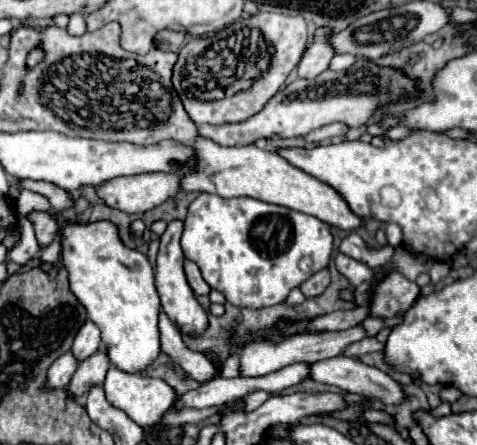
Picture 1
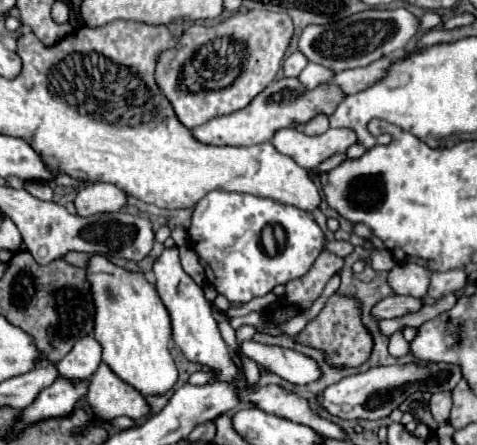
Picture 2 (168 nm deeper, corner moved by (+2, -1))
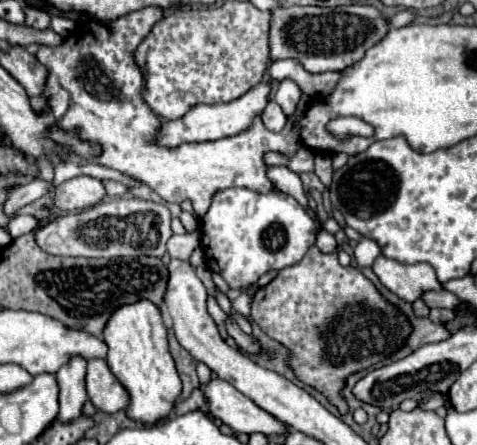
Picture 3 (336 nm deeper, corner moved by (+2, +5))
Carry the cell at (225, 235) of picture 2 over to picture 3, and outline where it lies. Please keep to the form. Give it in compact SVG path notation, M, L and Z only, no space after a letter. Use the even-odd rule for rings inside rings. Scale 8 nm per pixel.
M224 189L216 191L210 203L210 209L200 219L202 227L202 251L206 257L206 265L220 273L230 289L248 289L268 271L280 271L288 265L296 265L302 261L306 251L316 243L316 223L304 211L304 207L290 195L274 191L274 193L254 193L250 189Z

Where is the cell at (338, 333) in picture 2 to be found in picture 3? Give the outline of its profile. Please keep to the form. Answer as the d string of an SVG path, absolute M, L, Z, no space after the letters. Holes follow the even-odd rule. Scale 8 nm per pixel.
M316 245L308 249L306 257L298 265L282 269L276 279L272 279L266 287L256 291L252 299L252 321L258 323L266 335L284 343L292 351L290 367L294 369L296 377L302 383L312 385L314 389L324 393L330 399L330 403L334 403L340 409L340 413L348 411L346 403L338 397L338 391L342 389L346 375L368 369L380 359L388 357L390 353L402 347L404 339L410 333L406 317L376 291L370 279L366 279L354 267L342 267L338 263L338 251L322 253ZM338 315L340 331L330 331L330 325Z

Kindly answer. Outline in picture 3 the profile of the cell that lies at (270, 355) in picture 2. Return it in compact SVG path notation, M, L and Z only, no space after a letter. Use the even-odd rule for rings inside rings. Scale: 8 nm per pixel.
M232 319L226 321L226 329L228 329L228 335L236 341L236 345L238 345L242 351L246 351L246 353L250 353L250 355L262 353L262 351L260 351L260 343L258 343L252 335L246 335Z

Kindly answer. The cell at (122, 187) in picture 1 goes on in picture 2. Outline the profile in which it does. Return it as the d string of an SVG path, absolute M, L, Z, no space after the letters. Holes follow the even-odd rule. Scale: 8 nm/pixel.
M92 183L76 193L76 213L90 217L96 213L114 213L126 205L126 193L110 183Z

